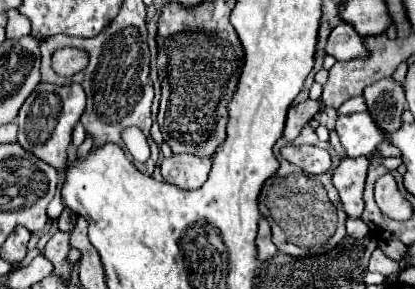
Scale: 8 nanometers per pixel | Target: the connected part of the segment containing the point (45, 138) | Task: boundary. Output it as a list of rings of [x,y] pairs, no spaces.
[[[39,84],[31,92],[31,96],[25,100],[25,104],[21,106],[19,116],[17,116],[19,144],[59,172],[56,195],[48,205],[49,218],[58,218],[66,208],[61,197],[61,188],[65,182],[65,170],[69,166],[67,148],[71,144],[71,132],[73,132],[75,124],[79,122],[83,110],[85,110],[85,94],[79,84],[71,84],[71,86]]]

